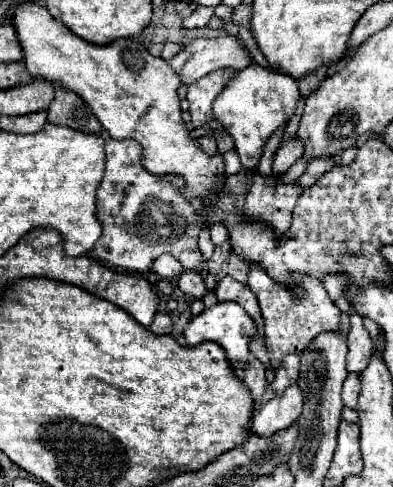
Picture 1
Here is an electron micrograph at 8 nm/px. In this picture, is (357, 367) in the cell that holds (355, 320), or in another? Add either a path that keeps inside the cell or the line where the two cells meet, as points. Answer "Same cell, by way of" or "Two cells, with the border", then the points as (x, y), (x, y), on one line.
Same cell, by way of (354, 344)

